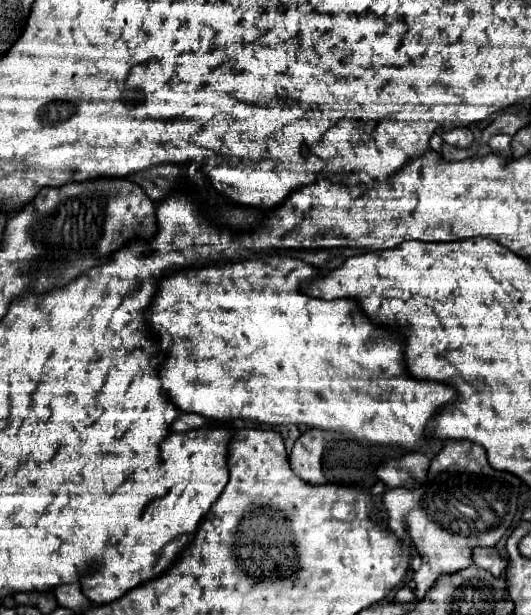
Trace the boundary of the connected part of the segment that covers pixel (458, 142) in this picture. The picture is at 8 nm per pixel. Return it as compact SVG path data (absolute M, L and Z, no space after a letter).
M454 127L450 131L446 131L442 135L442 139L454 147L470 147L472 141L474 141L474 135L468 127Z

